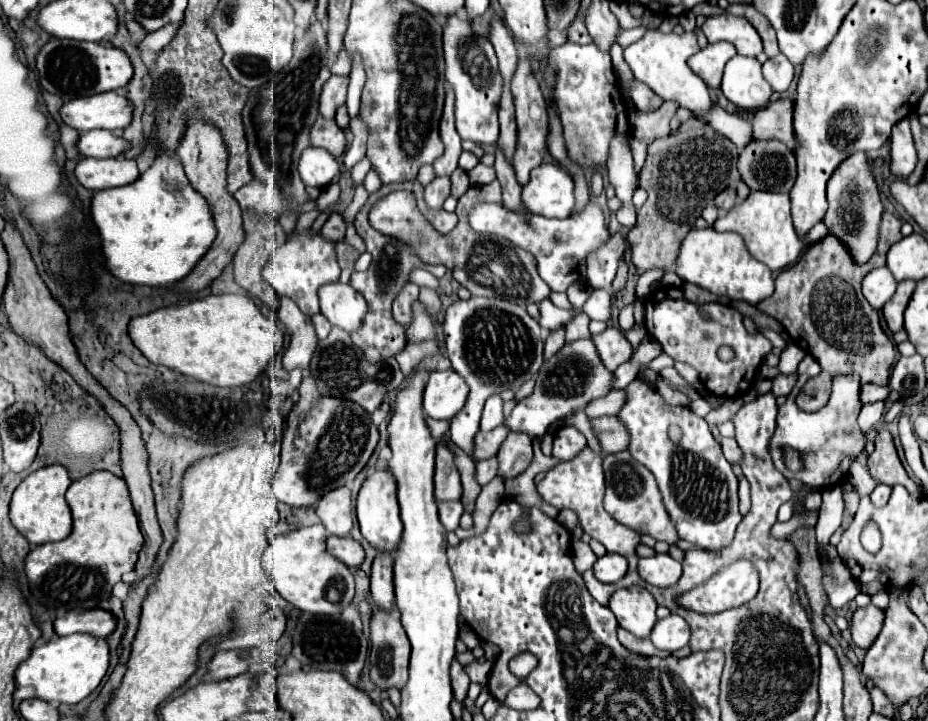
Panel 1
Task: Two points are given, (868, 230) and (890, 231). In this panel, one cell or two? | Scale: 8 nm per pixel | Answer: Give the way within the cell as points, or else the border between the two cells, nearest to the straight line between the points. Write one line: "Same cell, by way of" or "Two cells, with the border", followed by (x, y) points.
Two cells, with the border (828, 235), (837, 237), (837, 240), (840, 240), (841, 244), (845, 245), (853, 264), (857, 266), (865, 265), (877, 251), (882, 215), (887, 210)

